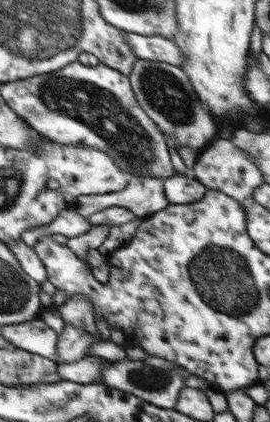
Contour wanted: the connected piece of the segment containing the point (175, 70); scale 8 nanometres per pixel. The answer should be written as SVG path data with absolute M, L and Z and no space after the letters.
M139 59L131 70L131 78L135 97L141 105L141 109L153 119L164 135L175 139L177 148L191 147L200 149L211 143L219 131L207 106L199 100L189 76L181 67L162 61L149 61Z

